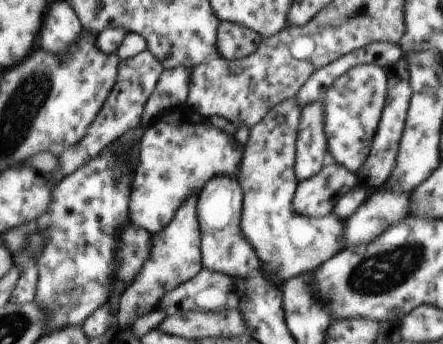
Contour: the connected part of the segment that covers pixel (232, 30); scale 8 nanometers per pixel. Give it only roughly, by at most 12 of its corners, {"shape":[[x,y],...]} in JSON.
{"shape":[[237,23],[218,25],[217,53],[230,61],[248,57],[261,38]]}

